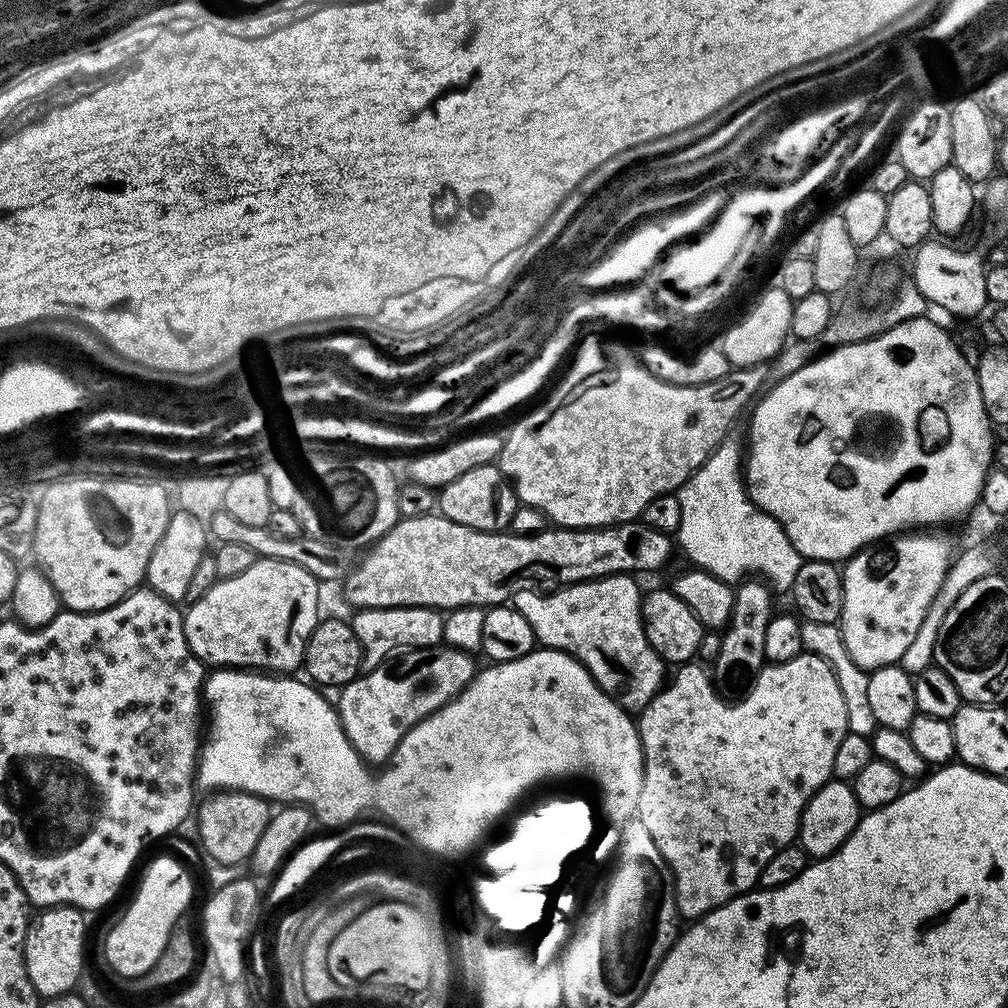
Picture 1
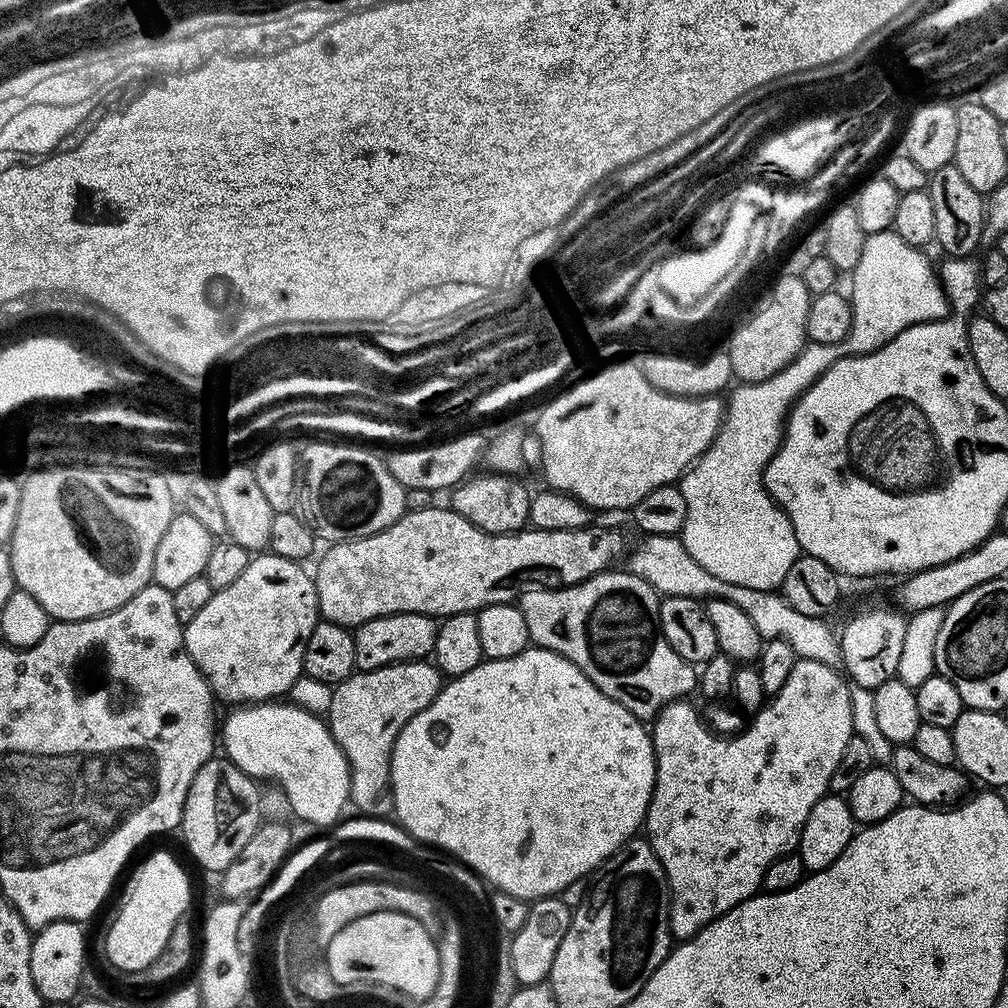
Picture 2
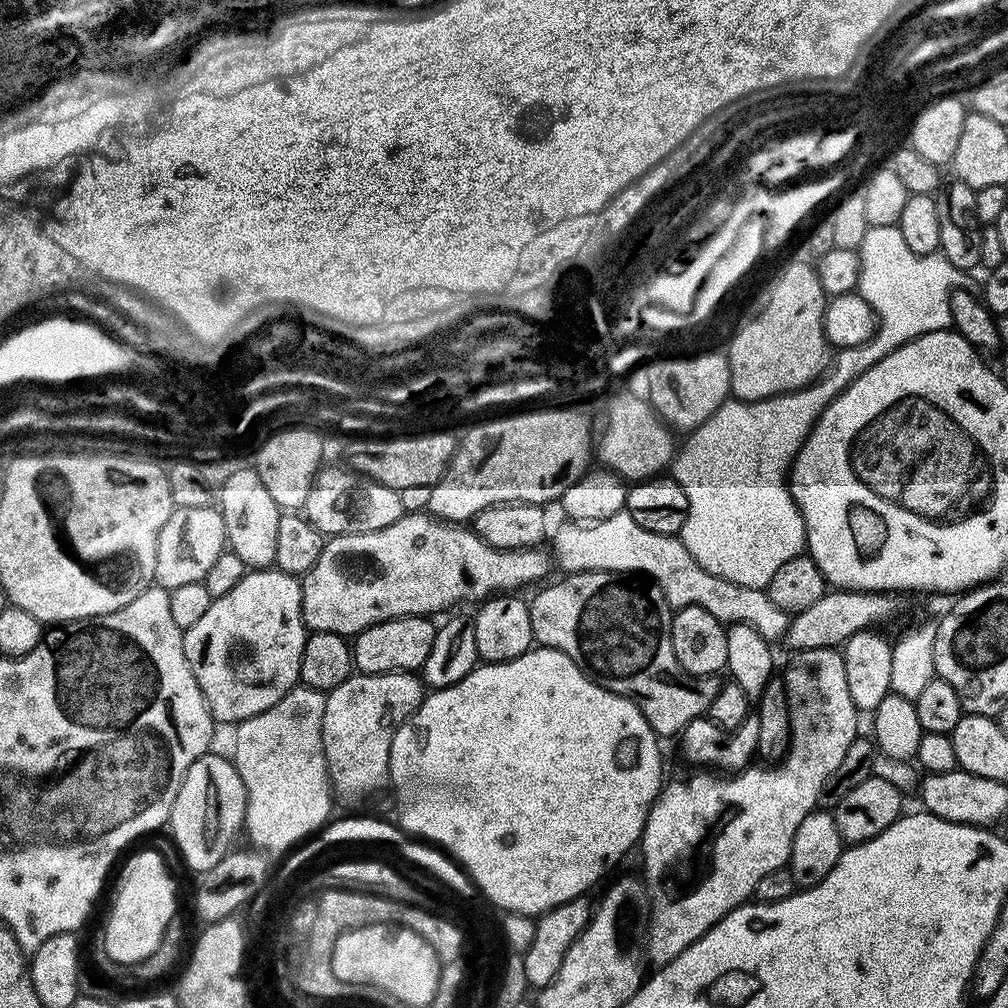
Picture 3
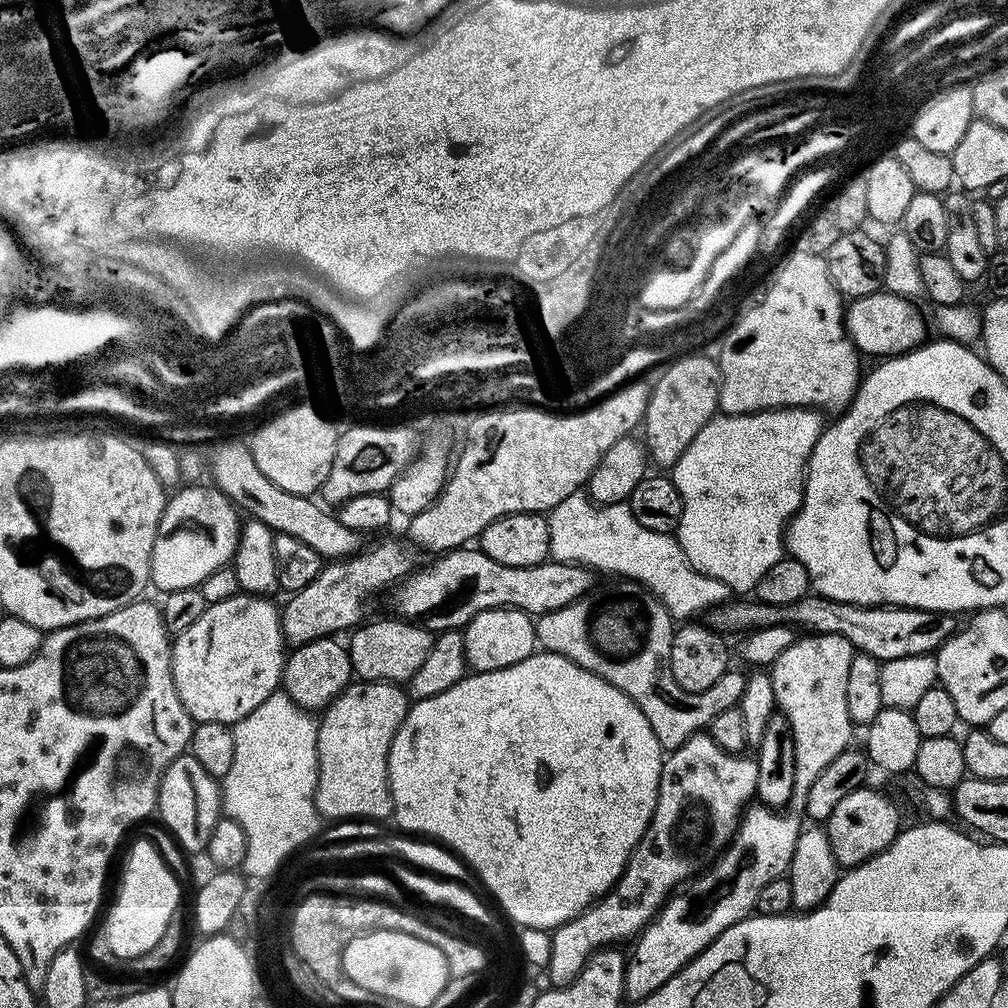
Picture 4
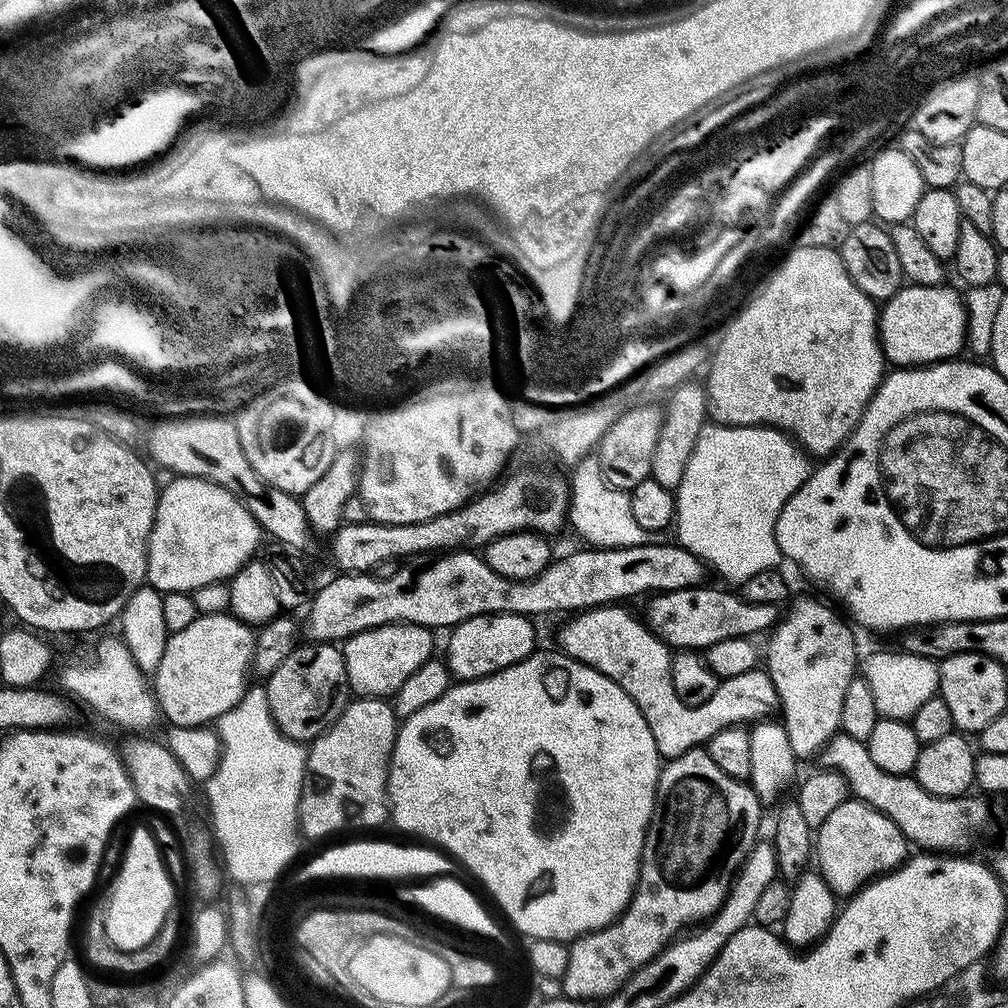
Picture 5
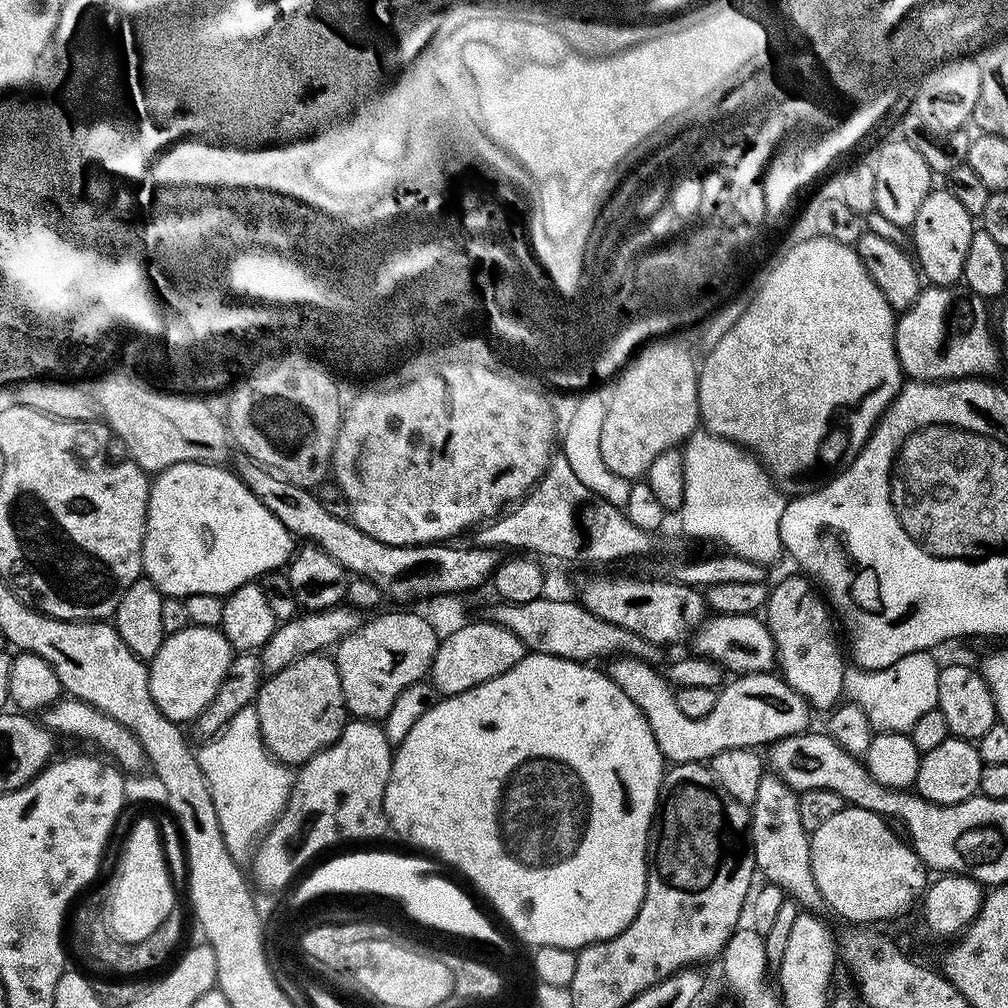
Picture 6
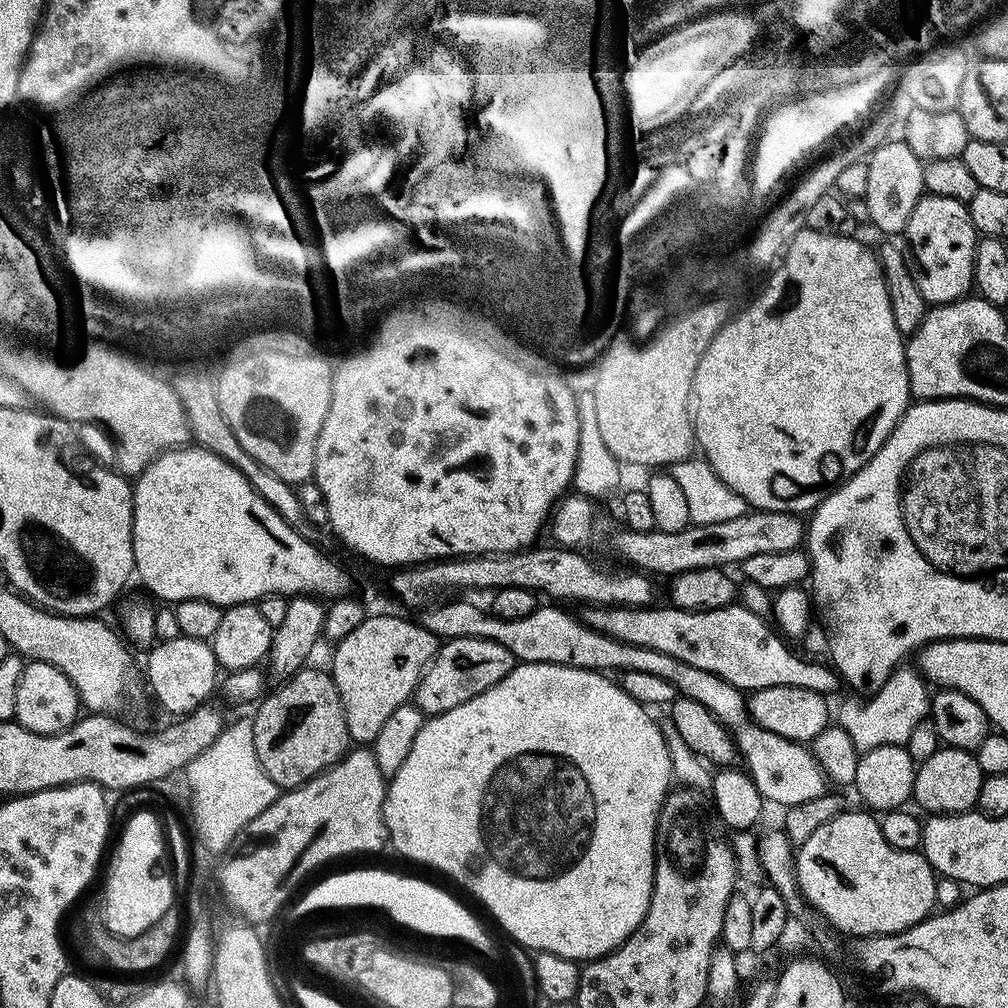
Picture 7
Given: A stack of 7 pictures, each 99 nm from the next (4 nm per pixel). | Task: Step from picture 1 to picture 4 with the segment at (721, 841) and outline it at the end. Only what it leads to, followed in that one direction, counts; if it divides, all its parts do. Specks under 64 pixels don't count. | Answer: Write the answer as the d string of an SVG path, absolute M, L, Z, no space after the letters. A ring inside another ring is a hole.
M822 632L819 634L804 634L770 666L772 685L777 690L789 688L792 691L792 714L790 721L793 744L796 747L796 777L794 778L791 803L796 806L803 805L804 796L810 790L810 782L822 774L825 766L830 766L838 754L842 754L853 743L852 731L854 725L850 718L850 710L846 710L846 678L850 678L850 662L854 655L852 644L838 634ZM752 806L743 813L739 827L731 843L723 852L717 855L714 863L707 870L701 871L687 886L681 887L672 893L664 903L664 907L656 914L656 918L648 923L647 928L640 933L635 941L632 956L627 961L624 970L624 991L629 1001L642 1000L654 990L658 990L674 974L678 974L702 950L706 950L730 926L742 922L756 912L758 894L762 894L762 886L766 882L774 882L774 878L785 875L792 859L794 846L802 831L799 824L792 816L783 816L780 810L769 807Z

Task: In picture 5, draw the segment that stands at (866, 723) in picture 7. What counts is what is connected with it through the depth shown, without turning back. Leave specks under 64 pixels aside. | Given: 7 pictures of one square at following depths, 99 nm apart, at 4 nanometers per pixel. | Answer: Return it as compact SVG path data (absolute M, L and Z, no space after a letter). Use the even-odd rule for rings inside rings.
M903 650L896 652L872 652L868 657L861 659L858 664L859 675L870 686L874 694L874 706L878 706L878 714L885 720L911 721L912 715L927 702L931 696L937 695L940 686L940 665L930 658L915 656Z

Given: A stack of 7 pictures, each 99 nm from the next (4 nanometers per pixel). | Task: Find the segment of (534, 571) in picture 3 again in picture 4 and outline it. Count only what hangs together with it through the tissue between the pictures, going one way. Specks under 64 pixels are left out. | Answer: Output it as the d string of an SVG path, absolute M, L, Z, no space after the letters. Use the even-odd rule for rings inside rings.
M384 540L373 548L367 548L357 552L355 556L345 556L343 560L325 563L310 586L302 586L302 590L287 597L288 601L280 608L280 629L289 645L305 644L340 634L336 632L347 633L355 629L361 623L364 603L375 592L399 584L413 571L414 563L412 564L412 556L406 545L399 544L396 540Z

